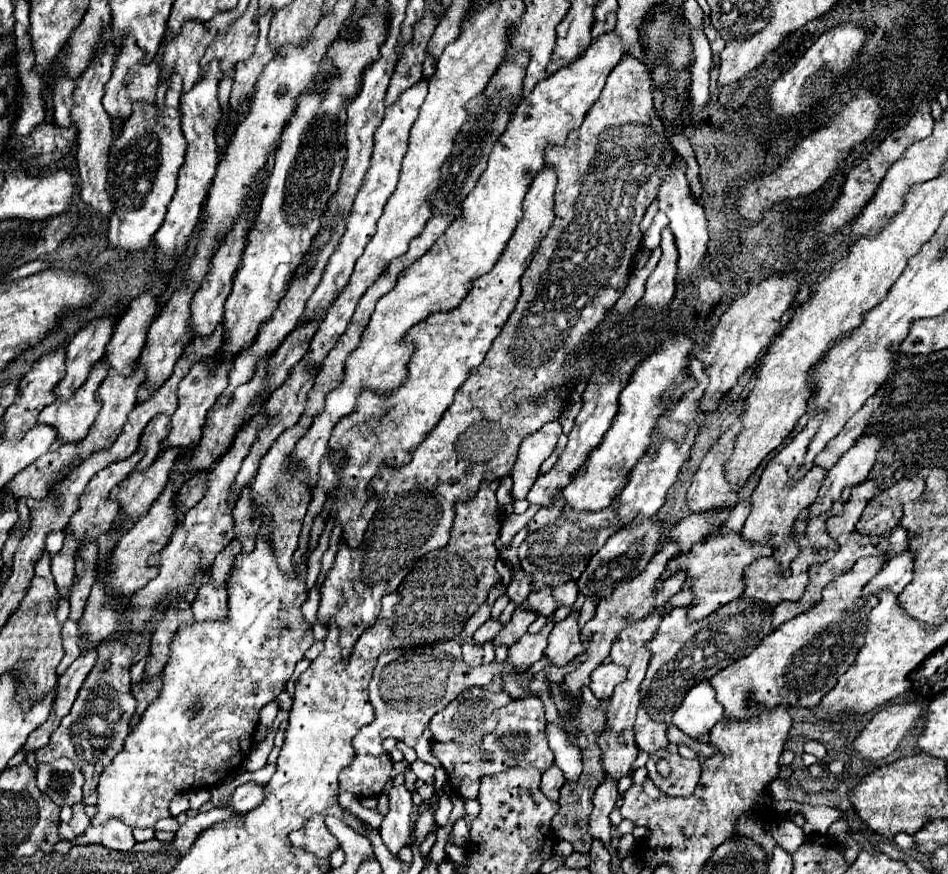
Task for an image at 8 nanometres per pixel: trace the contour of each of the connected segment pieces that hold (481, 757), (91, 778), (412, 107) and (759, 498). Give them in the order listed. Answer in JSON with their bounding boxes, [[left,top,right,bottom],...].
[[430,695,554,799],[36,641,136,805],[300,81,428,323],[740,415,826,571]]

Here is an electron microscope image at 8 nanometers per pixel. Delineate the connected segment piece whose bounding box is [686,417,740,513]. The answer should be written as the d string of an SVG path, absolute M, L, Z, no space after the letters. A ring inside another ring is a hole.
M740 417L732 421L728 431L714 443L714 447L700 463L686 495L692 513L712 509L732 509L734 505L740 503L740 493L732 491L730 483L724 479L724 463L732 455L734 437L738 433L740 433Z

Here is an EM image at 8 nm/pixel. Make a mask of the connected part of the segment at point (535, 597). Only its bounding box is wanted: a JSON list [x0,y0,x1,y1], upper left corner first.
[520,587,558,617]

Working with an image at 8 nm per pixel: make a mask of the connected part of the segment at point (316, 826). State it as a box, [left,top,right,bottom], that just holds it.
[290,815,338,857]

